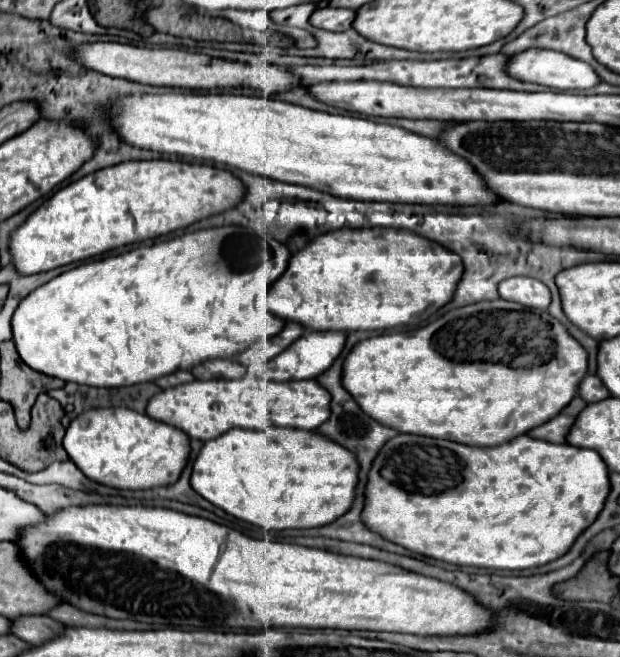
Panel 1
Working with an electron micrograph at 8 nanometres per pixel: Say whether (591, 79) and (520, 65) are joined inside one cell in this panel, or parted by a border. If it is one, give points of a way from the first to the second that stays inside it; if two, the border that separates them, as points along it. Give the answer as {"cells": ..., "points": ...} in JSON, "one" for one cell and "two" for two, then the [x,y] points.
{"cells":"one","points":[[554,69],[530,75]]}

